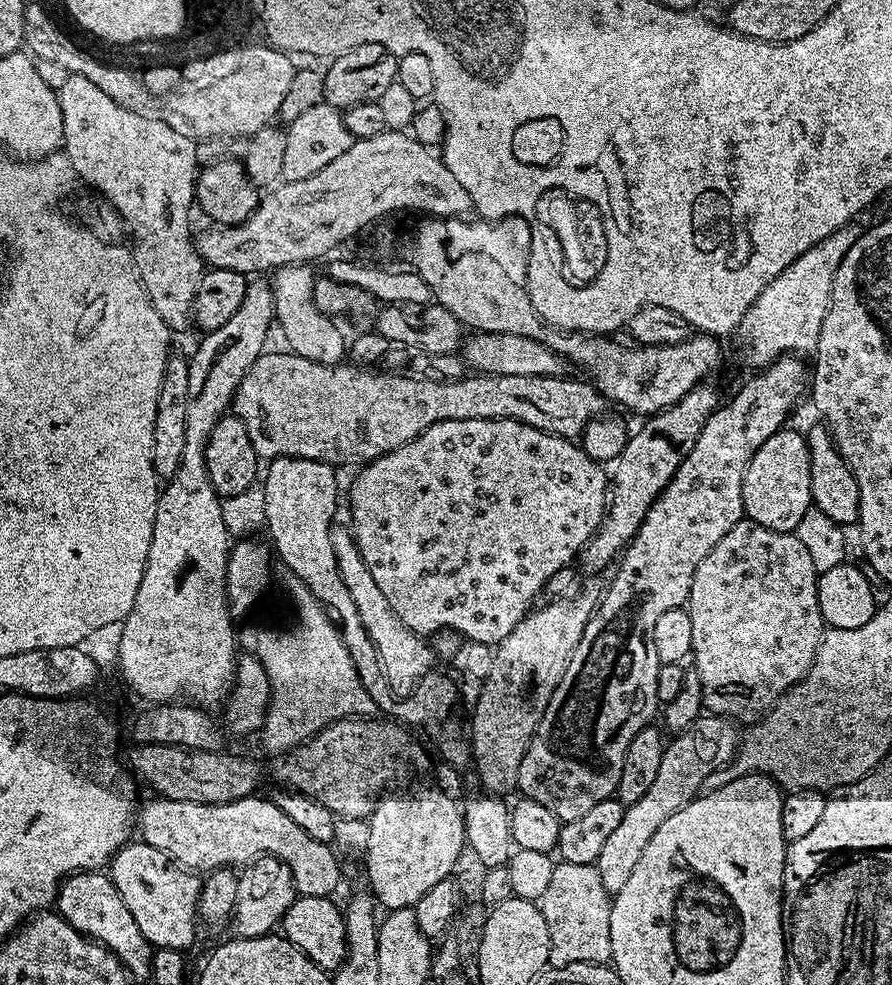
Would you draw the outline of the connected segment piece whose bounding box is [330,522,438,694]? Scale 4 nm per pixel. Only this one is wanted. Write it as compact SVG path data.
M340 522L333 523L330 542L334 546L334 558L338 562L338 574L342 574L342 582L346 582L346 590L350 590L350 598L353 599L354 607L358 610L358 618L362 618L362 626L366 630L370 642L374 642L374 650L378 650L381 670L395 693L412 693L414 688L418 686L419 680L427 672L433 671L435 664L432 663L437 663L438 657L433 645L429 641L427 644L424 641L427 639L421 633L410 630L410 626L406 626L406 622L402 622L402 618L398 618L398 614L394 614L394 610L390 610L390 602L386 602L382 590L378 590L378 582L374 582L374 577L370 575L370 566L366 566L366 562L362 558L360 548L356 545L356 538L352 535L351 527L344 525L343 528Z

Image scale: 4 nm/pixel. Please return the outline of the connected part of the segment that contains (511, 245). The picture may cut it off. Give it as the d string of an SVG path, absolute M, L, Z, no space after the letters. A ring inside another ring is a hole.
M503 216L497 220L486 218L476 218L474 222L471 220L465 217L430 217L430 224L442 226L442 236L438 236L438 242L442 242L442 254L447 252L451 257L461 257L472 253L486 254L505 271L510 282L526 286L529 259L532 256L530 254L530 226L527 217Z

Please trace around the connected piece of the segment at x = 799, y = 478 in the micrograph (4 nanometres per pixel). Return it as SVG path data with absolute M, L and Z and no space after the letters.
M785 426L758 446L742 478L742 502L747 519L775 532L795 533L802 516L813 507L810 454L803 431L795 432L791 426Z

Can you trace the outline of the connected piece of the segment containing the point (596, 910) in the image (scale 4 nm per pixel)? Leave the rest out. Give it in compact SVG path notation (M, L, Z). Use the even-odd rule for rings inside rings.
M560 862L539 900L550 934L548 964L553 968L571 964L608 964L612 959L610 916L613 897L602 886L595 864Z

